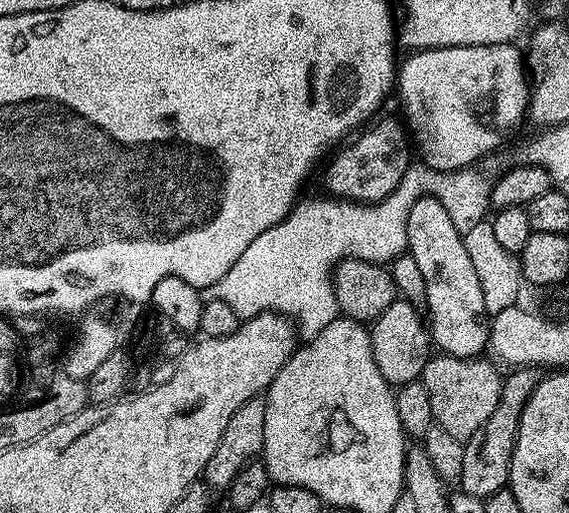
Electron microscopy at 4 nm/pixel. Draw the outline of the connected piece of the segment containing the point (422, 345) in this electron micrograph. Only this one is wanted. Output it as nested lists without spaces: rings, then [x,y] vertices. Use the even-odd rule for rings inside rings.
[[[396,297],[393,305],[389,305],[389,309],[385,309],[385,313],[375,318],[369,327],[373,361],[377,361],[377,369],[381,369],[381,377],[385,377],[385,381],[392,385],[419,379],[427,360],[433,354],[433,340],[429,334],[428,324],[420,308],[418,311],[407,299],[410,298]]]

